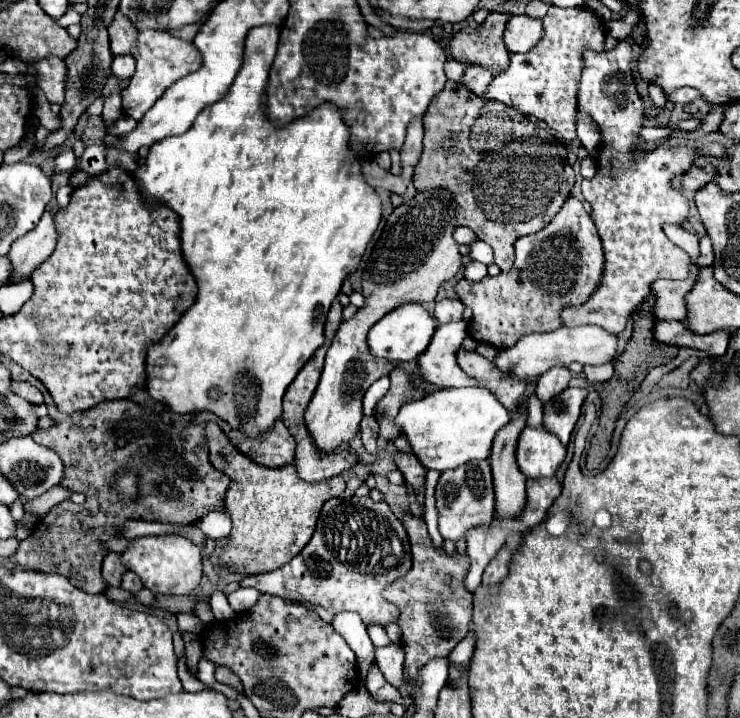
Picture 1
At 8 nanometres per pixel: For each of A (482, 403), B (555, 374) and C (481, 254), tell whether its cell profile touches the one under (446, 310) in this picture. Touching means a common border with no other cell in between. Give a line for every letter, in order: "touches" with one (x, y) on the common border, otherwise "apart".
A: apart
B: apart
C: apart

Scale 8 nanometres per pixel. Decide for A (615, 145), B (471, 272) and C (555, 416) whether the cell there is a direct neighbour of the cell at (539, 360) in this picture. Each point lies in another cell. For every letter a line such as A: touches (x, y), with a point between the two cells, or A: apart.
A: touches (591, 324)
B: apart
C: apart

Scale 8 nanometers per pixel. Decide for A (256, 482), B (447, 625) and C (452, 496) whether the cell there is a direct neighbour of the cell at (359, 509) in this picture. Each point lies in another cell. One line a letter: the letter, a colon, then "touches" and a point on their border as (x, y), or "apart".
A: touches (303, 546)
B: touches (402, 575)
C: apart

